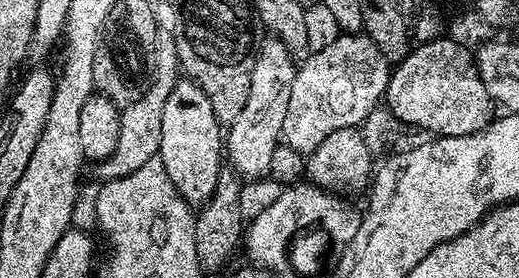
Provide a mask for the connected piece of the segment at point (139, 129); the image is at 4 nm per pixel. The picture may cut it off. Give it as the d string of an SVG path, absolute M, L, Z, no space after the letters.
M159 33L153 46L151 73L146 90L136 102L132 102L126 108L121 109L119 113L120 130L117 134L116 148L112 155L95 165L101 181L126 177L133 170L140 169L145 162L150 161L158 154L164 105L180 79L180 65L175 40L171 33Z

